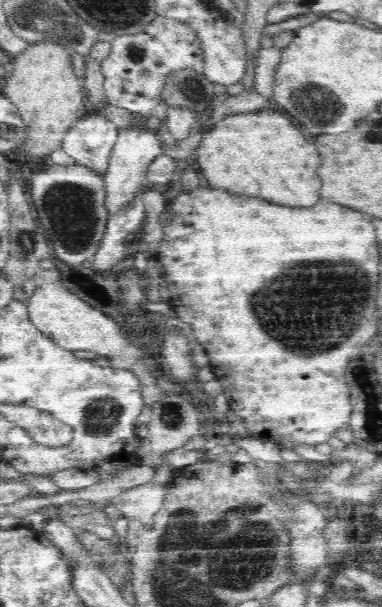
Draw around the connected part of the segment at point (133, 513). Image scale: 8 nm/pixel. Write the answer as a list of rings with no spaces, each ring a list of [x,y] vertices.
[[[146,483],[122,491],[109,503],[117,507],[125,517],[143,522],[161,509],[167,494],[167,483]]]

